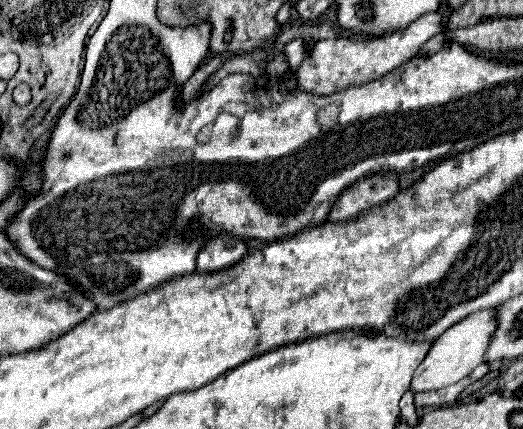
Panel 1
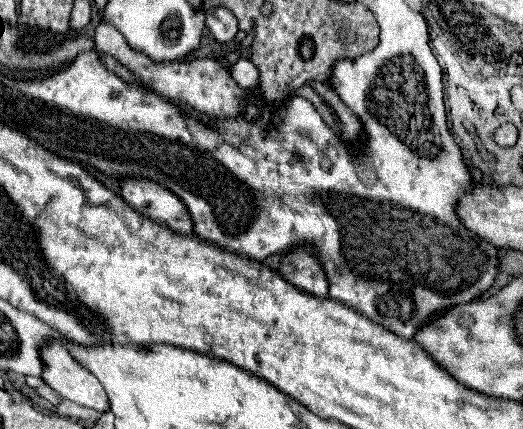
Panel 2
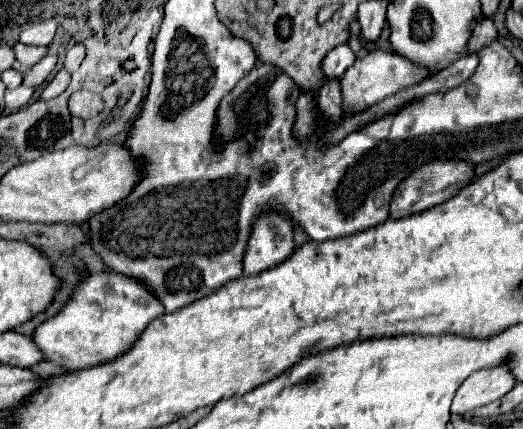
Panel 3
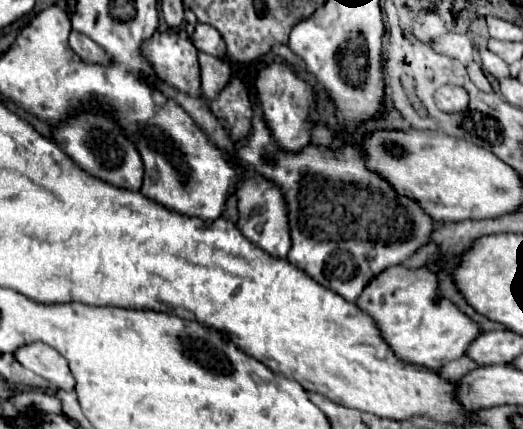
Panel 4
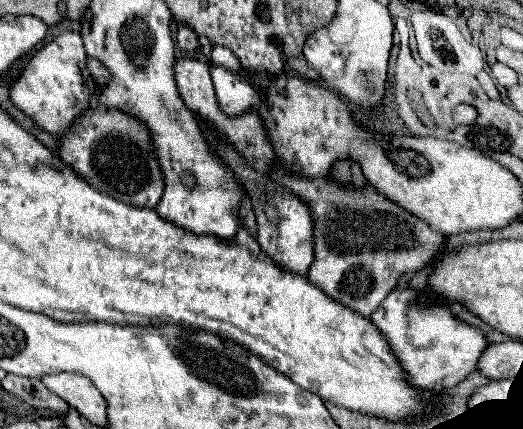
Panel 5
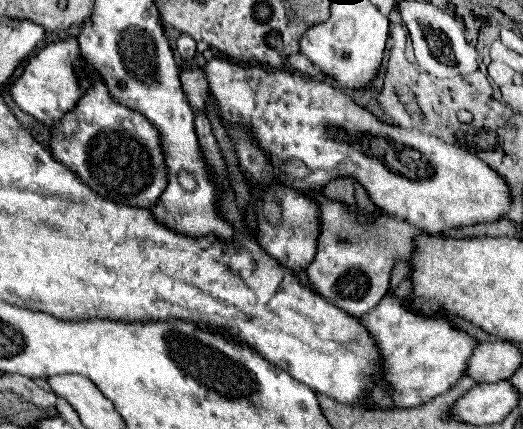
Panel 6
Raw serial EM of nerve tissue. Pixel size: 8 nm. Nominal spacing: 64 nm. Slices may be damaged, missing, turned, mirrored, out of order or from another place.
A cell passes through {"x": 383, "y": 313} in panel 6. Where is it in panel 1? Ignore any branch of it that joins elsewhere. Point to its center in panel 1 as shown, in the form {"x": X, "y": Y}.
{"x": 26, "y": 307}

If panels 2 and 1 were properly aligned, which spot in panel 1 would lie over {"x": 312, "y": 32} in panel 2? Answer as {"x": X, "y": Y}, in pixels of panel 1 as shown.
{"x": 225, "y": 7}

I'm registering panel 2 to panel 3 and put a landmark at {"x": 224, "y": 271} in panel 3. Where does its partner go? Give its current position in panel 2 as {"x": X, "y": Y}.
{"x": 348, "y": 294}

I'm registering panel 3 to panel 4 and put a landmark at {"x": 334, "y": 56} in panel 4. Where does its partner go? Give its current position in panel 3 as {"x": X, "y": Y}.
{"x": 208, "y": 70}

